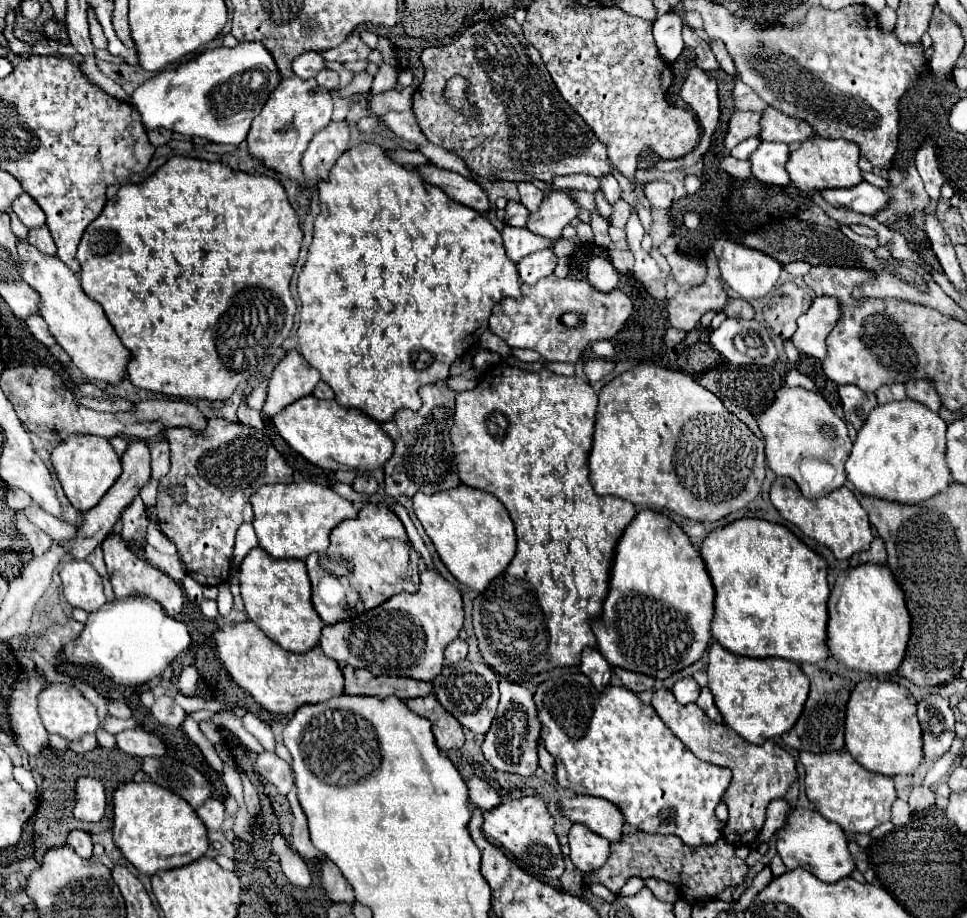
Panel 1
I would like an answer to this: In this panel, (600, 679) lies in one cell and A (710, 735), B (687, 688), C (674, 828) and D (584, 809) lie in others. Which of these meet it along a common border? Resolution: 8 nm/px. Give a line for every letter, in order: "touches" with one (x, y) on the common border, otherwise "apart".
A: apart
B: apart
C: touches (592, 682)
D: apart

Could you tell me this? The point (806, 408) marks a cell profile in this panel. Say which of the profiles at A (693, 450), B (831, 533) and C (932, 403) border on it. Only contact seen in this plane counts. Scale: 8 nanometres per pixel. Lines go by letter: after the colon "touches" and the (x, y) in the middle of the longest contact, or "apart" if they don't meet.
A: touches (764, 452)
B: touches (795, 483)
C: apart

